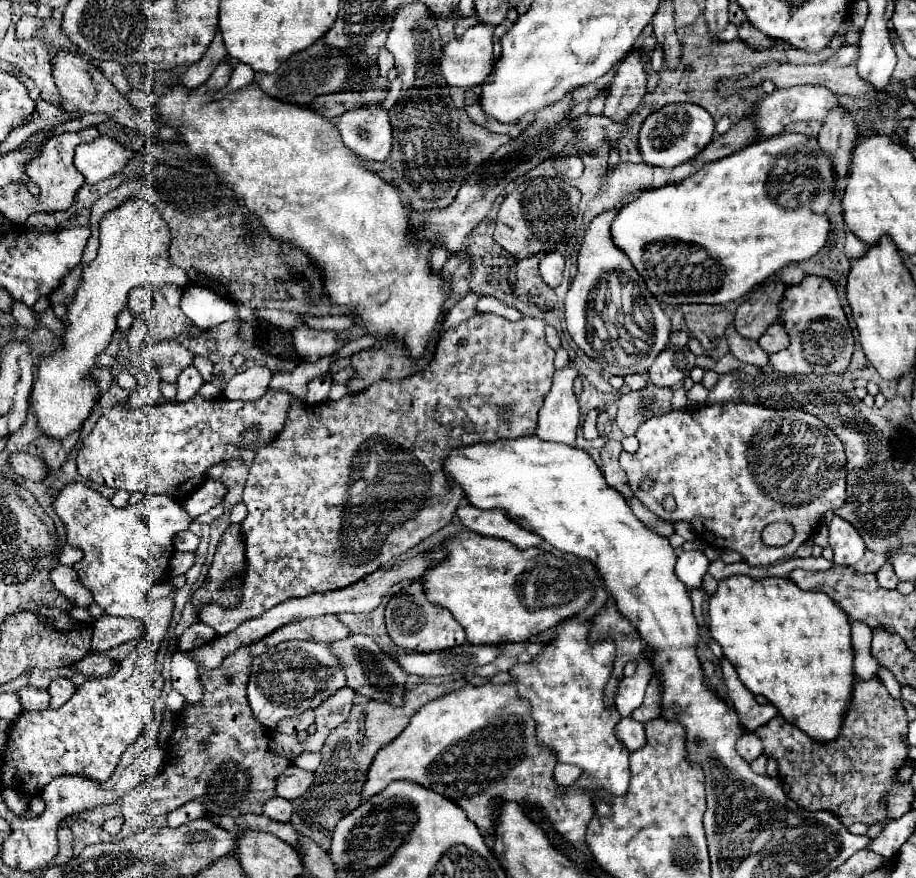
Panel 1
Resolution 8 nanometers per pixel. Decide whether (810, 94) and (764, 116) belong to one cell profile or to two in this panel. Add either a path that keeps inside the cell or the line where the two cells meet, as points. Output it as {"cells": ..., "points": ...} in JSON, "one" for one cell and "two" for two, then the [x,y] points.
{"cells":"one","points":[[784,96]]}

